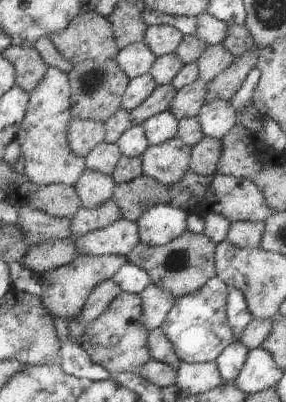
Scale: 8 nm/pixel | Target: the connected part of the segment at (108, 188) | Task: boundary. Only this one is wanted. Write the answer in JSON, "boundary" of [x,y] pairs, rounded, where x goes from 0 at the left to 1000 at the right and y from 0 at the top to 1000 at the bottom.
{"boundary":[[[301,418],[255,463],[290,517],[339,520],[395,490],[406,455],[388,438]]]}

